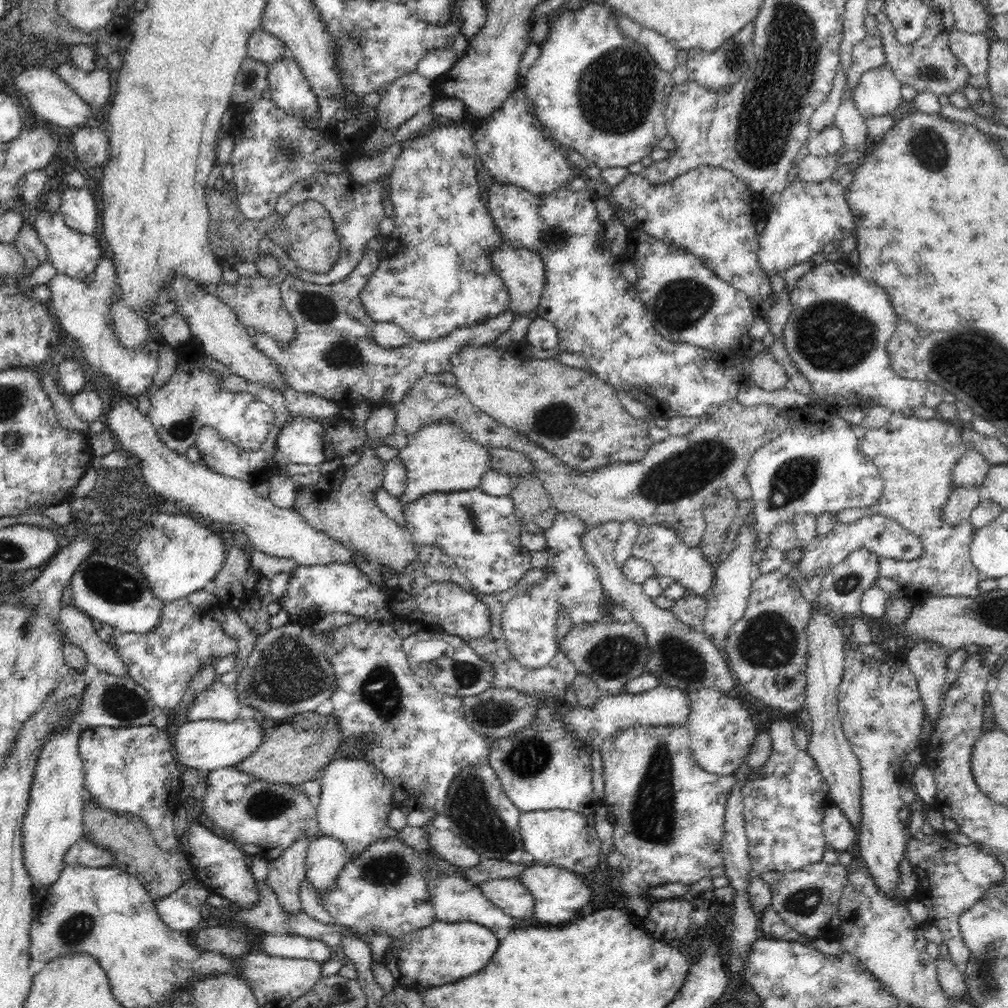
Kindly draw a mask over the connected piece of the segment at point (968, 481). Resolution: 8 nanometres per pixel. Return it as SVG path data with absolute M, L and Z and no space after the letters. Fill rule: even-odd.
M967 449L952 469L952 490L960 486L980 486L991 464L975 450Z

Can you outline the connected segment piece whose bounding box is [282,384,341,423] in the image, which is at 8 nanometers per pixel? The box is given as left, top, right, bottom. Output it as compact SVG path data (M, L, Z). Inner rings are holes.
M288 384L283 387L283 396L286 399L287 415L292 418L309 418L310 420L328 420L338 415L341 408L338 402L322 398L316 394L297 392Z

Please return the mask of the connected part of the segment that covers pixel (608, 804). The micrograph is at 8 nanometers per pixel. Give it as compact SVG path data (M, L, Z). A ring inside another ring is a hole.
M638 726L632 729L627 729L618 732L615 736L608 738L599 748L597 748L600 757L602 757L602 763L604 763L603 778L605 780L604 798L600 801L600 804L606 807L607 819L614 827L613 839L615 848L618 849L623 855L622 864L615 871L616 877L620 878L620 886L627 896L627 908L640 917L643 917L647 913L647 908L652 904L652 896L647 896L645 890L653 886L660 886L663 884L692 884L698 882L711 875L710 870L716 868L719 865L723 865L724 858L721 853L721 838L724 834L725 823L725 810L728 802L728 792L739 783L735 775L722 775L710 774L700 769L700 766L696 765L694 756L691 750L691 741L689 738L689 731L686 727L652 727L652 726Z

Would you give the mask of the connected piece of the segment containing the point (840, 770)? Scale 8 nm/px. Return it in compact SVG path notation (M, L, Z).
M813 608L808 620L808 658L806 696L803 708L808 710L812 720L812 735L807 746L808 755L816 762L829 787L831 803L841 810L858 833L862 826L862 777L859 759L843 734L838 713L838 687L844 672L845 651L848 639L840 629L841 624L824 610Z

